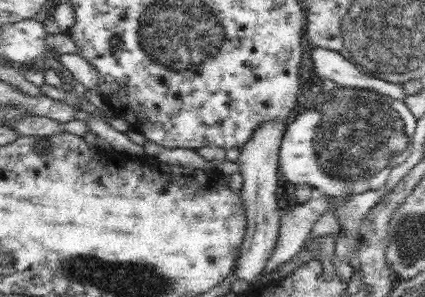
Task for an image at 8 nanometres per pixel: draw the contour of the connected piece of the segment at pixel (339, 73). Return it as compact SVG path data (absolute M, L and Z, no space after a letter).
M316 48L312 51L314 70L320 78L329 78L338 82L339 86L362 86L372 88L389 97L404 100L401 83L386 81L386 79L374 77L363 71L361 67L338 52L330 49Z

